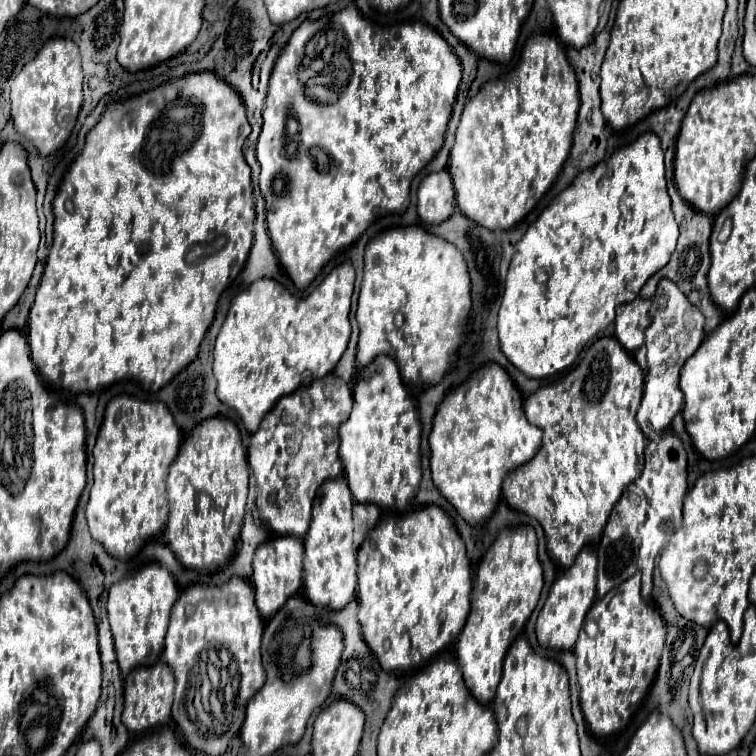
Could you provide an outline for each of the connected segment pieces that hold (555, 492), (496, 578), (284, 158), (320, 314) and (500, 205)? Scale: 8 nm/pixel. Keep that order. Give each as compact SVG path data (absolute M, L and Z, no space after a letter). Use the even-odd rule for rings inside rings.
M602 337L586 351L570 373L560 377L556 383L538 389L524 403L528 421L544 427L544 443L530 463L518 467L504 479L502 495L510 509L522 511L542 525L548 553L562 569L568 569L576 559L576 553L604 531L608 513L616 505L618 497L622 497L624 489L636 481L644 469L646 437L636 423L642 391L644 373L640 365L614 337Z
M532 527L504 529L482 557L472 589L472 611L458 637L456 659L468 691L480 705L492 703L502 677L502 661L512 641L522 633L544 587L542 567Z
M348 5L336 15L322 17L318 21L304 21L290 37L288 45L282 49L274 71L270 75L270 89L264 105L264 125L262 133L256 143L256 157L262 167L260 171L260 189L266 199L266 223L268 223L268 235L272 239L272 247L278 253L280 265L286 269L290 279L298 289L306 289L314 277L320 273L320 269L342 249L354 245L358 237L368 229L368 225L378 217L386 215L390 211L406 211L410 203L410 183L414 175L432 161L432 157L442 149L446 125L452 115L452 103L456 99L456 91L460 85L462 67L460 59L454 55L452 47L436 33L430 25L424 25L422 21L416 23L404 23L396 27L376 27L364 17L360 17L356 5Z
M346 261L344 265L332 269L332 273L308 297L294 297L278 281L264 277L232 299L226 321L214 343L214 377L218 381L216 395L224 405L240 415L250 433L256 433L262 417L280 397L294 393L300 385L310 385L312 381L326 377L336 367L350 339L348 313L352 305L352 291L354 267Z
M532 35L524 45L518 67L504 79L488 81L464 107L456 143L450 153L448 173L456 189L458 209L486 229L510 229L528 215L542 195L552 187L572 147L578 113L578 81L568 65L566 53L552 35Z

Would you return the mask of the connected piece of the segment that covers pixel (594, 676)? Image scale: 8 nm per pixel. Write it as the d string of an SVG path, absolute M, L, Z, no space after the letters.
M639 570L626 583L596 601L586 617L598 625L596 637L588 637L582 629L574 645L580 705L588 729L596 737L612 735L628 723L647 696L660 665L666 625L654 603L642 599L641 575Z

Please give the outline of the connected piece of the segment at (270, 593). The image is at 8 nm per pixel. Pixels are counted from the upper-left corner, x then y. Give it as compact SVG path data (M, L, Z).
M276 535L256 549L254 563L252 563L252 567L254 567L252 587L254 587L254 595L256 595L258 613L264 621L268 621L268 617L272 617L272 613L276 613L280 609L280 605L284 605L284 601L288 601L288 597L292 597L300 589L302 557L304 557L304 545L302 545L302 539L298 539L298 537Z

